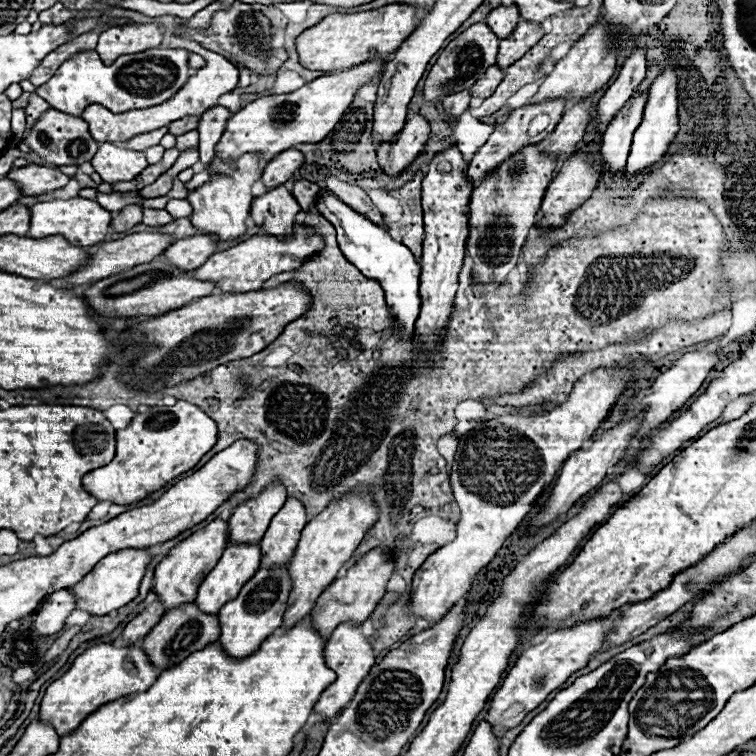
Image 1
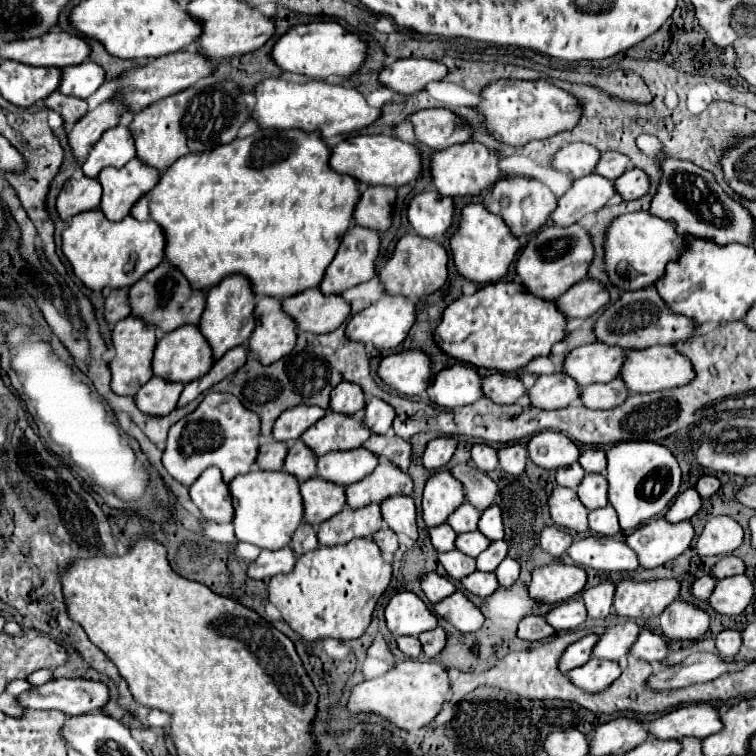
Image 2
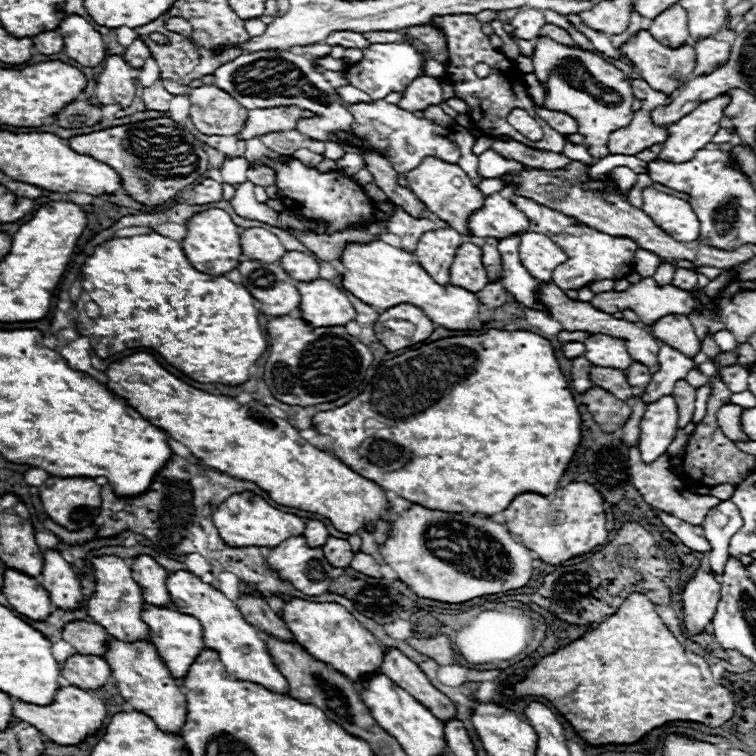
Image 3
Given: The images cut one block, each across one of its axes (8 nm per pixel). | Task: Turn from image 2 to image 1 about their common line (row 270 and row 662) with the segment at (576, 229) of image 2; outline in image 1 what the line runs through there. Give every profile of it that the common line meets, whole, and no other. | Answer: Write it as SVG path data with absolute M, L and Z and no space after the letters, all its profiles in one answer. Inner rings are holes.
M624 608L612 612L608 618L602 618L602 620L580 622L572 628L550 632L544 642L526 650L518 658L518 662L510 668L508 676L504 678L502 686L496 690L496 694L490 702L486 722L494 728L494 732L498 736L502 736L506 730L516 728L524 720L524 716L528 712L532 712L534 708L538 708L548 698L548 694L552 690L556 690L558 686L562 686L568 680L570 674L584 668L588 664L590 656L600 650L600 644L602 644L604 636L610 632L610 628L612 628L616 616L620 616L620 612L624 612Z

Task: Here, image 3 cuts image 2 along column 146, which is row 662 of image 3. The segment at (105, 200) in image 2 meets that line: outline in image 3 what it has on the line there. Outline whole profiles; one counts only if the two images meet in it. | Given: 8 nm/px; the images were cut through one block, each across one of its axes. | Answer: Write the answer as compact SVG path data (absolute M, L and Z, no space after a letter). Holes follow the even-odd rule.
M146 604L146 608L142 610L142 620L146 620L146 624L150 628L152 644L158 648L158 654L162 656L162 660L166 662L170 672L176 678L186 676L186 668L190 668L190 664L196 660L196 656L206 648L200 622L194 616L178 612L176 608L152 606L152 604Z

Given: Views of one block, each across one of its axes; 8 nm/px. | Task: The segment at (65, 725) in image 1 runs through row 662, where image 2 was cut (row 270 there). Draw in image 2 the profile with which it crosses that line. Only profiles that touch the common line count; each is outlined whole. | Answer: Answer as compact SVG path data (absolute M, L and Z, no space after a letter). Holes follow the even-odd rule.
M90 210L72 218L70 226L62 232L62 252L72 264L74 274L90 290L122 290L136 284L148 270L154 270L164 260L166 238L162 228L156 222L136 222L132 216L126 216L122 222L110 222L100 210Z

